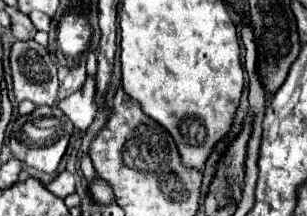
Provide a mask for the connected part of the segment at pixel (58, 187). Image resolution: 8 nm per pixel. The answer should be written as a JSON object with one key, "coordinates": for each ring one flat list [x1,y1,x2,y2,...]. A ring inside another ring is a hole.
{"coordinates":[[61,172,61,174,57,174,49,184,47,184,47,190,51,192,51,194,55,194,57,198,65,198,65,196,69,196,69,194,73,194,75,192,75,178,73,178,73,174,71,172]]}

